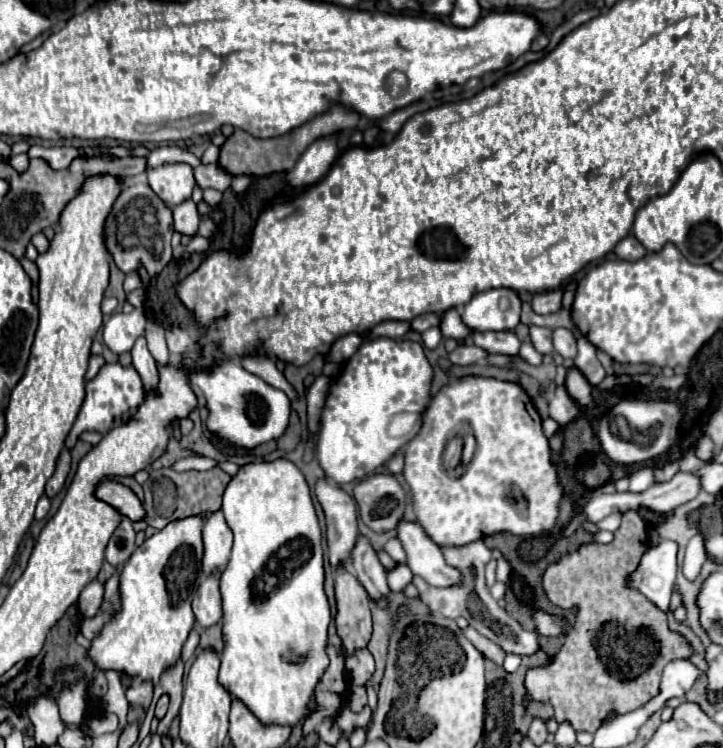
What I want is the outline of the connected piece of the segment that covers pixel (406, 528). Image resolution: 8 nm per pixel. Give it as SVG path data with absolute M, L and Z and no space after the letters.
M403 520L397 532L407 554L407 566L415 576L439 588L457 586L463 582L461 570L447 564L441 548L427 536L427 532L419 524Z

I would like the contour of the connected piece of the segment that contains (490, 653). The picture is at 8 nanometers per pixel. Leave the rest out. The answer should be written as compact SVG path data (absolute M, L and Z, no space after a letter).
M471 626L469 628L465 628L465 636L471 640L471 644L475 644L475 648L479 648L479 652L483 652L483 656L485 658L489 658L489 660L493 660L495 664L503 664L503 658L507 656L505 652L503 652L503 648L501 646L497 646L495 642L491 642L491 640L487 640L485 636L481 636L477 630L473 630Z

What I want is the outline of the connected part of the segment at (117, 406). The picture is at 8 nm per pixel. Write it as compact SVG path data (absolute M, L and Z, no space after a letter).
M119 362L117 364L105 364L99 370L99 374L93 380L89 380L87 386L85 386L85 400L81 404L79 416L73 424L74 427L72 427L67 440L65 440L65 446L71 450L75 446L79 435L85 430L95 430L95 432L107 434L113 428L111 420L115 420L115 416L119 416L119 412L127 412L127 408L137 410L143 400L145 400L145 390L143 390L139 374L135 372L133 366L123 368Z

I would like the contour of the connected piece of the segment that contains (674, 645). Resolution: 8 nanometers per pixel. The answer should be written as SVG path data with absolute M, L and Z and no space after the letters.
M635 510L623 514L623 522L611 544L583 544L579 550L551 564L543 576L543 588L549 600L559 608L575 610L575 622L565 634L565 644L559 654L547 666L529 670L525 678L525 692L529 700L525 700L525 706L529 702L551 704L557 724L569 722L575 730L595 732L605 718L641 708L659 694L663 668L671 660L687 658L691 654L685 640L667 628L667 614L659 612L659 608L655 608L655 604L651 604L641 592L627 586L627 576L631 576L639 562L639 558L635 560L631 556L631 536L647 536L645 522Z

